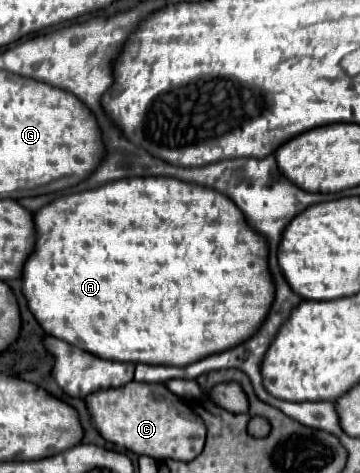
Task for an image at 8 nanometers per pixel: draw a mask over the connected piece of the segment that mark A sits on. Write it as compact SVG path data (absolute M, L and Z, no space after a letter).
M165 176L123 178L123 180L107 182L93 190L61 196L49 202L47 206L39 208L33 216L33 222L35 222L35 248L23 266L23 278L21 278L21 290L27 300L27 306L47 334L65 340L71 346L83 348L85 352L91 352L99 358L133 362L133 364L187 366L203 356L241 344L243 338L247 340L247 336L251 336L255 328L259 328L259 322L265 318L273 302L271 298L275 294L275 288L267 268L267 242L257 232L253 232L253 228L245 224L243 212L227 196L221 196L217 190L181 182L177 178L165 178Z

